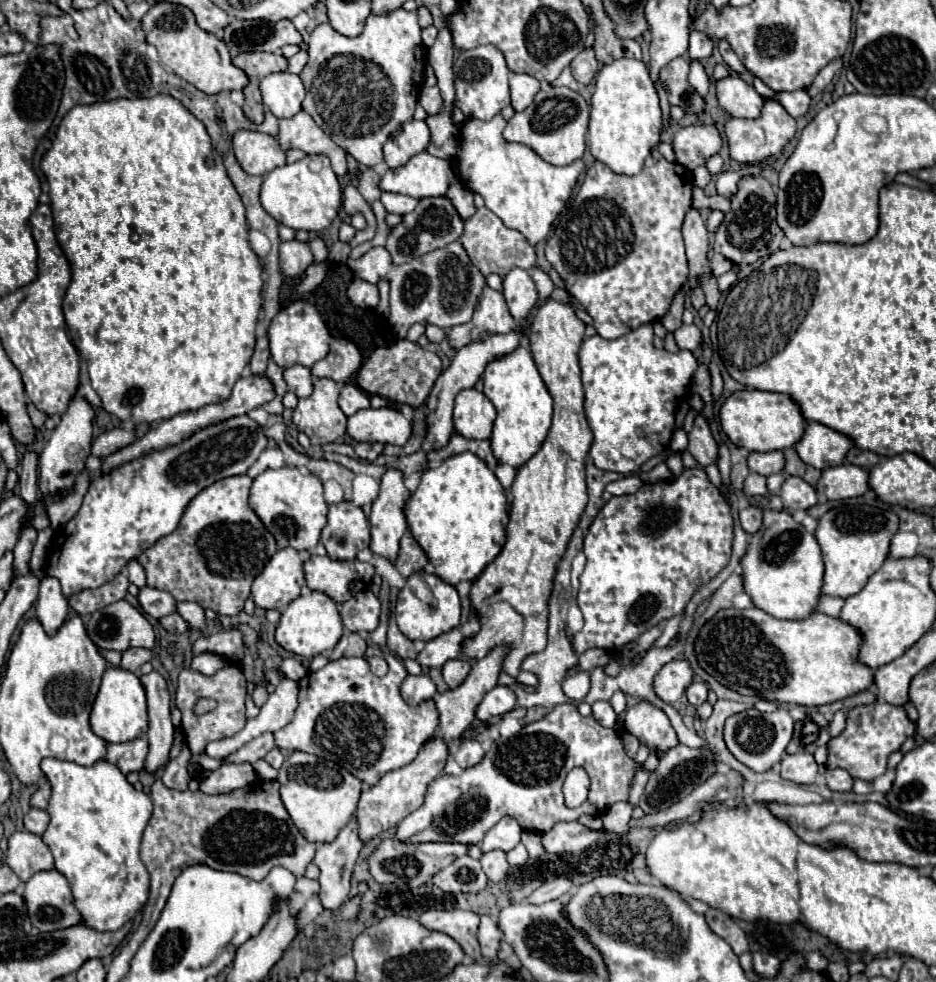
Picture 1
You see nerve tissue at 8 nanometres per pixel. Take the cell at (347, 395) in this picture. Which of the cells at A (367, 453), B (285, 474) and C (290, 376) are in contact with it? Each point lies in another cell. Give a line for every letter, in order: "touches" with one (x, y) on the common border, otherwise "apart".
A: apart
B: apart
C: apart

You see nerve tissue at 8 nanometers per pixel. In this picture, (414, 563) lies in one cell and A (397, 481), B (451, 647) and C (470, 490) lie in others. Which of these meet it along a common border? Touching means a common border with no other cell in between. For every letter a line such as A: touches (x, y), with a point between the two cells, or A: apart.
A: touches (398, 545)
B: apart
C: touches (420, 545)

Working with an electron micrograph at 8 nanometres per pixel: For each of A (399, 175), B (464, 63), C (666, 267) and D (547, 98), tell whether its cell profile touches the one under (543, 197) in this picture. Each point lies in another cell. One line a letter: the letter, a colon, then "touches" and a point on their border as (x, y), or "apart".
A: touches (455, 172)
B: touches (483, 119)
C: touches (567, 203)
D: touches (536, 151)

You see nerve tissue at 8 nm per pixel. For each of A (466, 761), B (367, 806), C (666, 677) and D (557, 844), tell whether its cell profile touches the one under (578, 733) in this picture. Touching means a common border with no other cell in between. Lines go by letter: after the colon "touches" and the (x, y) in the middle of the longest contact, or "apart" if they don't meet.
A: touches (477, 762)
B: touches (421, 804)
C: apart
D: touches (558, 823)

